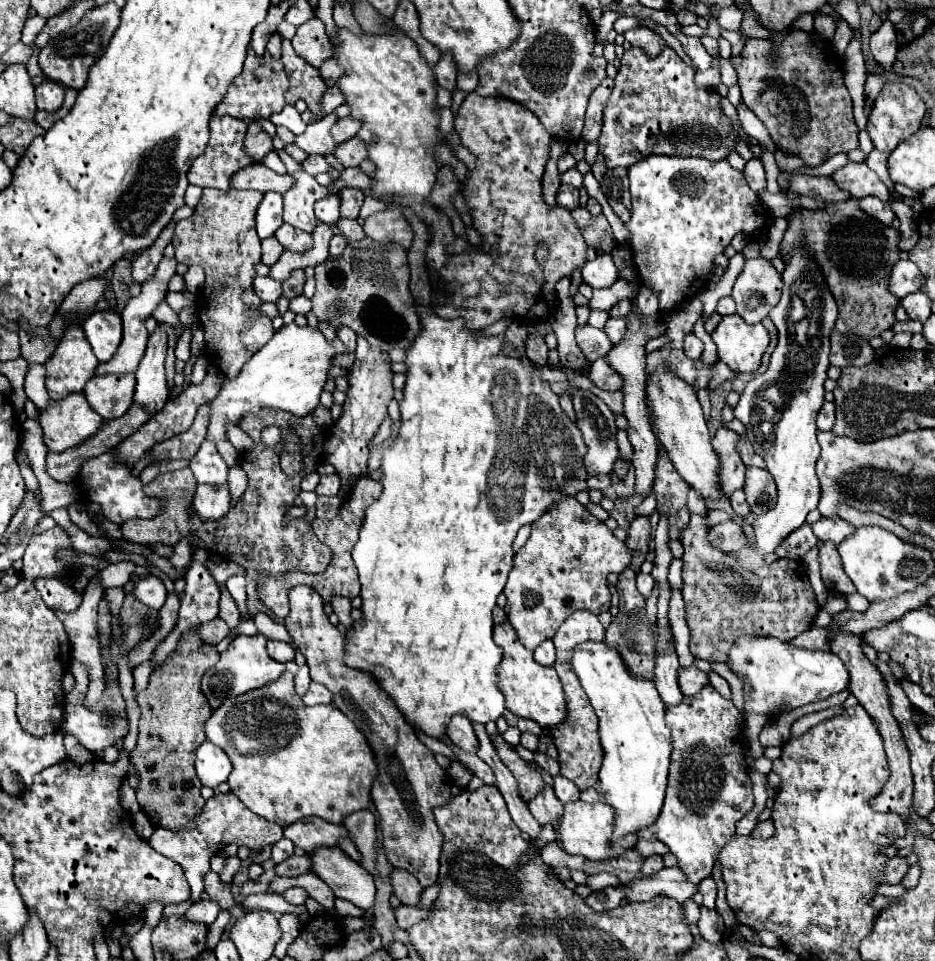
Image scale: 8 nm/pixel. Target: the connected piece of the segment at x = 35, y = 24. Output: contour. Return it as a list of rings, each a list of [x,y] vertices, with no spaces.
[[[39,15],[31,17],[31,19],[25,23],[25,27],[23,27],[23,37],[21,37],[21,41],[23,41],[25,45],[31,45],[31,43],[35,41],[35,37],[39,35],[39,31],[43,29],[45,21],[47,21],[47,19],[43,19],[43,17],[39,17]]]

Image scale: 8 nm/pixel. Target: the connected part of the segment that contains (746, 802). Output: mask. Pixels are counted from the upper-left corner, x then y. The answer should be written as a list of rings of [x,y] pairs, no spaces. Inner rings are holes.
[[[707,685],[699,693],[691,697],[683,697],[679,705],[667,707],[665,721],[673,735],[667,795],[665,795],[665,803],[657,823],[639,831],[639,837],[663,841],[671,849],[671,853],[677,857],[679,869],[685,873],[685,877],[697,885],[711,875],[719,849],[731,835],[735,835],[737,821],[743,819],[755,805],[751,779],[745,763],[745,735],[743,735],[745,717],[733,705],[731,699],[721,697],[721,693],[713,685]]]

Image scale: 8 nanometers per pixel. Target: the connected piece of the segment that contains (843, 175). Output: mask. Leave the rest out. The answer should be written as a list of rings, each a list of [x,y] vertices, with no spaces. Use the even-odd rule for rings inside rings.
[[[847,163],[843,169],[835,171],[831,177],[841,189],[851,193],[851,197],[855,199],[863,199],[867,195],[875,195],[881,201],[891,199],[891,191],[887,189],[885,183],[879,181],[875,171],[871,171],[867,163]]]

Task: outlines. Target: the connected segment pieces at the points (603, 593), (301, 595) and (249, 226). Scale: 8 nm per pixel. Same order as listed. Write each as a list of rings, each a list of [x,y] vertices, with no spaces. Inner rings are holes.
[[[567,497],[567,501],[563,499],[559,505],[551,507],[537,523],[531,525],[531,529],[531,537],[519,549],[519,553],[515,553],[513,569],[503,589],[509,607],[509,623],[519,633],[519,639],[529,651],[533,651],[545,639],[553,639],[559,625],[573,611],[587,609],[595,615],[609,611],[611,593],[607,587],[607,575],[621,573],[631,563],[631,551],[627,549],[625,541],[619,541],[613,531],[603,521],[593,517],[575,497]]]
[[[297,585],[293,591],[289,591],[289,603],[291,613],[279,623],[287,627],[297,649],[305,655],[311,669],[311,679],[315,683],[323,683],[333,693],[333,705],[341,709],[351,721],[355,721],[375,751],[379,777],[373,783],[371,797],[379,813],[383,851],[387,861],[415,875],[417,881],[427,889],[437,881],[443,843],[443,835],[435,825],[431,809],[449,801],[449,777],[437,765],[433,753],[417,739],[413,727],[405,721],[403,713],[397,709],[391,697],[381,689],[379,681],[371,673],[363,669],[351,669],[343,663],[345,637],[335,625],[329,623],[329,617],[323,611],[321,595],[311,587]]]
[[[203,189],[193,217],[177,223],[173,245],[179,263],[201,265],[207,273],[203,297],[197,299],[197,315],[205,331],[205,357],[227,377],[235,377],[243,363],[247,363],[275,331],[269,317],[255,313],[261,299],[255,297],[251,287],[255,277],[253,265],[261,261],[261,239],[255,231],[255,213],[263,193],[231,189],[227,195],[227,203],[223,203],[219,189]]]

